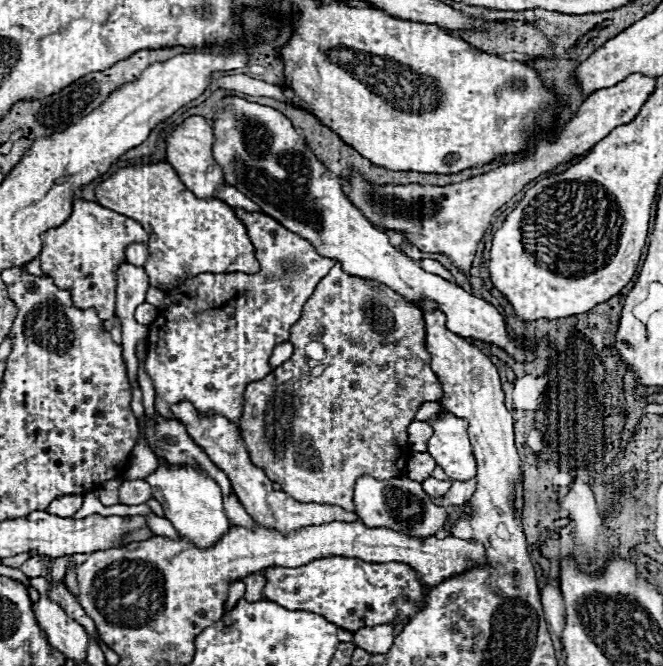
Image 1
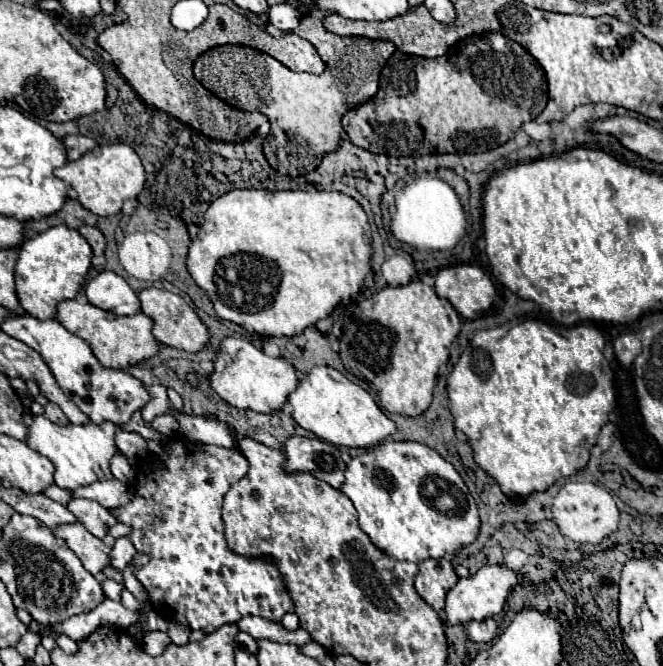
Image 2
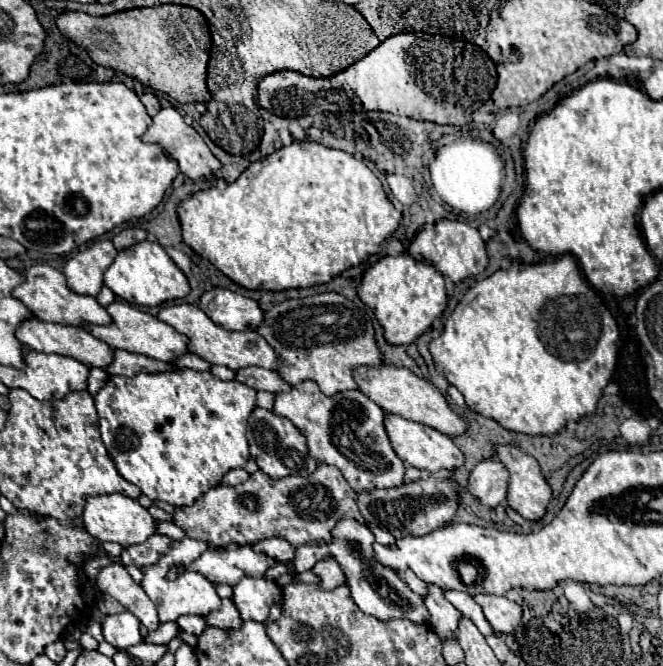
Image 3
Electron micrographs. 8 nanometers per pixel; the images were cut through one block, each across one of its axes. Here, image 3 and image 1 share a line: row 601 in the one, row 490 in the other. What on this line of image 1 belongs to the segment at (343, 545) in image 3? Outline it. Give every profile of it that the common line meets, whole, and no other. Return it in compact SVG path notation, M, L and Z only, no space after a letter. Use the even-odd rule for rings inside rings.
M360 476L354 486L354 508L362 522L370 528L392 528L420 538L434 536L448 520L448 510L432 504L422 490L422 484L406 476L394 480L374 480L372 476Z

